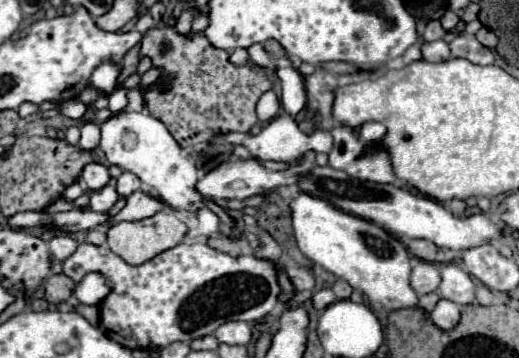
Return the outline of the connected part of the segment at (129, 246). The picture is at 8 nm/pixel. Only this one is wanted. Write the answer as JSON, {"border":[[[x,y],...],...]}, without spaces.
{"border":[[[165,208],[151,218],[143,218],[143,220],[137,220],[137,222],[119,222],[119,224],[111,226],[107,230],[107,246],[117,256],[121,256],[127,264],[139,266],[139,264],[155,258],[157,254],[161,254],[161,252],[177,246],[179,242],[183,242],[185,232],[187,232],[187,226],[175,216],[173,210]]]}

